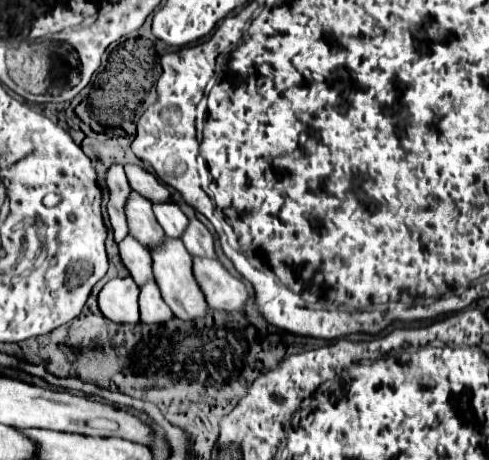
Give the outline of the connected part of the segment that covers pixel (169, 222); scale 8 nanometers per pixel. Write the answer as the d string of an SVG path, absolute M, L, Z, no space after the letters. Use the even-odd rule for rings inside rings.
M175 202L157 204L157 206L153 206L153 212L157 216L157 222L165 230L165 236L181 238L181 232L185 232L185 228L189 226L187 216L179 210L179 206Z

